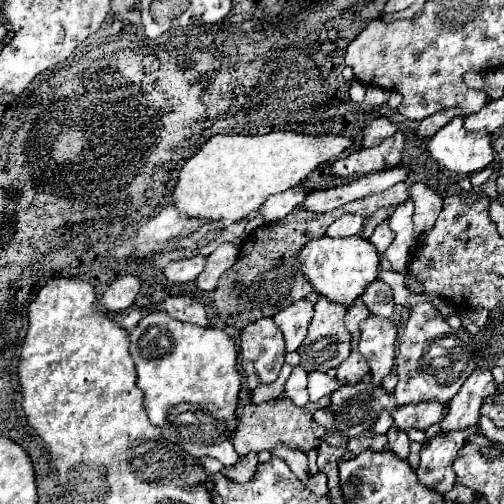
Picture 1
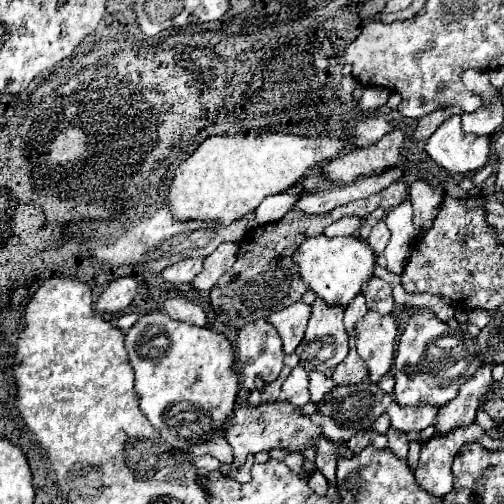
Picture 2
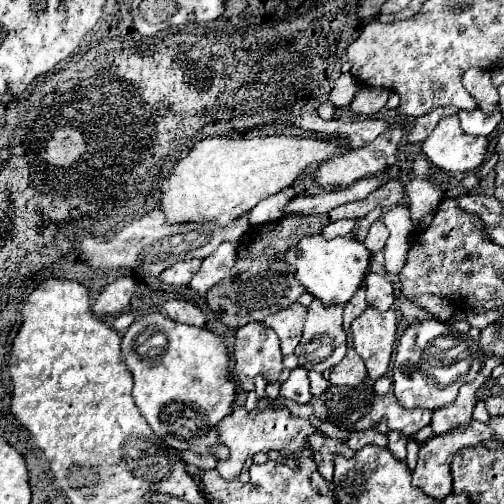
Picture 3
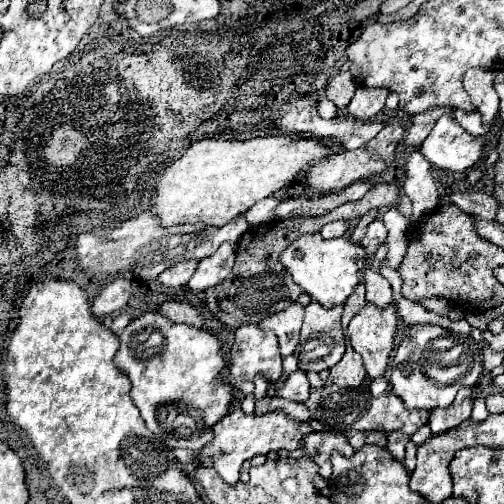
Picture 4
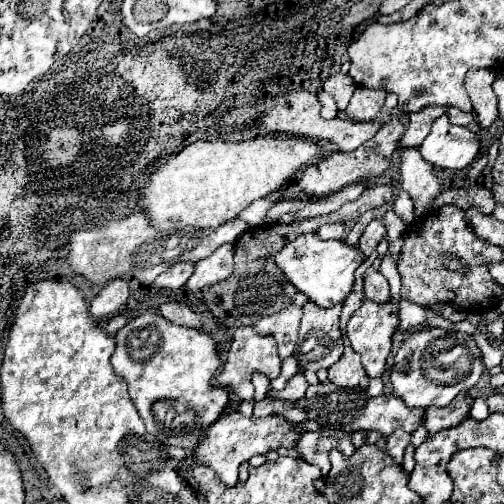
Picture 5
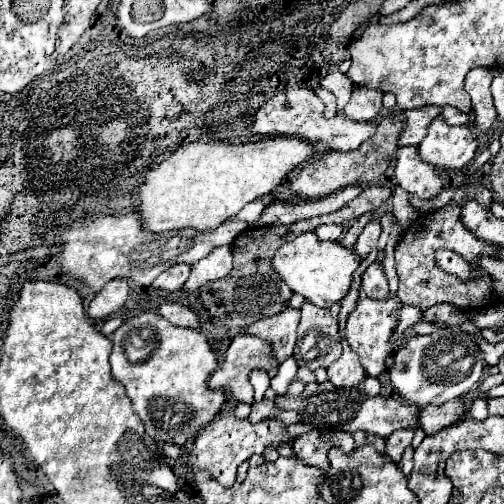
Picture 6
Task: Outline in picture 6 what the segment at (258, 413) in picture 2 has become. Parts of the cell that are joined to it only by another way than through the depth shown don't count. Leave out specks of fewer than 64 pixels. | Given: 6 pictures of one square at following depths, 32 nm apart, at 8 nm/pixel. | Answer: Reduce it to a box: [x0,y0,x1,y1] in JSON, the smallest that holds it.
[184,414,292,488]

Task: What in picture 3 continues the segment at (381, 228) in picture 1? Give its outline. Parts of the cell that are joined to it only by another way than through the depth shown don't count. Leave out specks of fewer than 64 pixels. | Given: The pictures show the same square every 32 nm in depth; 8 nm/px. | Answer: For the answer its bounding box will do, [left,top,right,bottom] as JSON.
[364,220,388,254]

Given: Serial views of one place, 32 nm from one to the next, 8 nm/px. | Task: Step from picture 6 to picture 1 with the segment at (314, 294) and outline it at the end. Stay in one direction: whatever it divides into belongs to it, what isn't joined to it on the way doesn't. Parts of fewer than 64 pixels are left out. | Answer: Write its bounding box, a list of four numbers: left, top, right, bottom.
[296,236,380,308]

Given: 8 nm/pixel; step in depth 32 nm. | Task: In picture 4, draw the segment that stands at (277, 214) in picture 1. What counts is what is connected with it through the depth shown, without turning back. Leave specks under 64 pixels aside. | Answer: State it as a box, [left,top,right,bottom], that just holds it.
[242,188,288,224]

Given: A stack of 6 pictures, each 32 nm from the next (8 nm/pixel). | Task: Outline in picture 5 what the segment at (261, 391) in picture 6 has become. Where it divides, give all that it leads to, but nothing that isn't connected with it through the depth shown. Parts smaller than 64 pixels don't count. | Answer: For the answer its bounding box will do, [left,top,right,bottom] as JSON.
[252,372,270,400]

